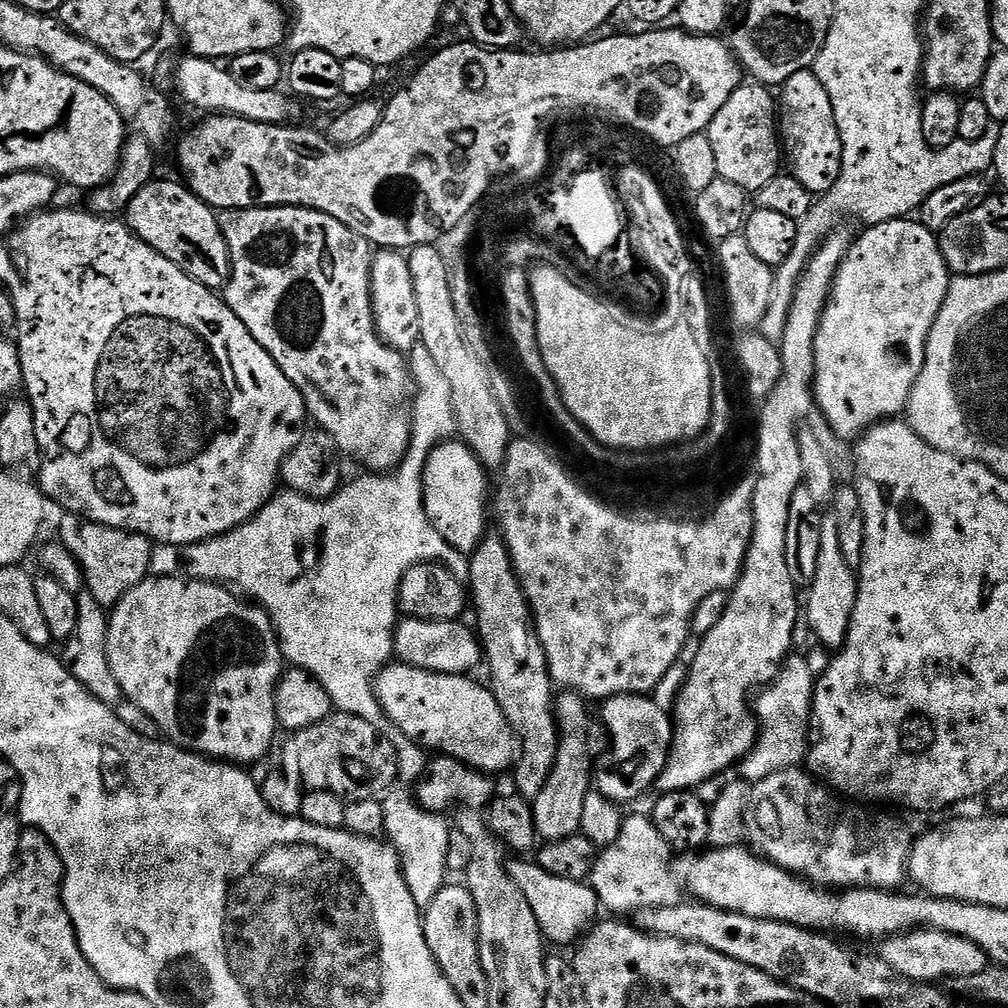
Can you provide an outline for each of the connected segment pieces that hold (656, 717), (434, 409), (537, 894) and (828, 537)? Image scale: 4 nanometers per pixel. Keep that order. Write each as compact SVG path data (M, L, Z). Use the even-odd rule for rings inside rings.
M651 695L638 696L611 696L603 701L604 716L602 723L606 729L607 739L610 741L612 757L608 764L597 763L594 768L594 788L610 801L623 802L622 800L636 800L648 787L655 785L660 778L660 772L666 766L668 754L672 750L674 739L674 720L665 709L659 708L652 701Z
M422 343L415 344L412 351L407 353L408 371L412 373L414 395L412 397L412 441L408 444L406 454L402 458L400 467L387 474L364 474L361 480L353 484L345 483L340 491L326 500L311 500L291 490L277 491L264 509L242 526L230 530L221 536L212 536L208 540L199 540L197 544L156 544L152 549L152 576L182 576L189 580L207 580L209 582L223 582L225 585L237 584L241 593L249 592L251 599L268 613L276 634L280 637L280 649L284 652L285 661L293 668L301 668L304 672L311 672L313 678L323 686L326 694L330 694L333 709L337 712L354 714L358 718L366 718L366 722L375 728L384 730L390 721L385 716L382 706L378 702L374 691L374 681L383 668L387 668L394 656L396 642L396 626L398 623L398 605L400 602L400 583L406 570L415 564L431 564L442 562L455 576L464 578L468 574L469 557L463 552L454 550L438 530L434 530L432 520L424 509L424 471L430 454L439 444L449 443L457 435L456 419L454 418L454 402L450 398L450 382L442 375L442 370L434 362L430 350Z
M528 858L512 859L507 861L510 878L514 882L514 886L518 886L518 890L522 890L526 902L530 902L530 910L534 910L534 918L538 918L540 933L544 936L545 941L549 945L572 943L575 945L591 929L597 919L596 911L601 911L602 908L600 899L596 897L591 883L570 878L558 878L554 874L542 870L539 864Z
M834 518L825 519L822 523L822 546L818 546L818 570L814 570L814 582L806 590L806 620L808 616L808 624L817 636L816 640L829 650L844 647L856 605L857 587L857 569L846 562L838 542L838 522Z

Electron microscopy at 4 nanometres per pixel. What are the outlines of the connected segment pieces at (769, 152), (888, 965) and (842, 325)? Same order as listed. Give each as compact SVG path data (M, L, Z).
M744 82L730 94L726 106L714 114L710 122L707 135L710 146L714 150L714 158L718 161L718 177L726 182L734 182L734 186L742 186L744 191L754 194L770 182L770 178L781 175L782 172L782 145L778 131L778 100L772 96L767 87L759 82Z
M929 928L889 936L879 948L880 956L884 959L883 967L897 977L913 982L948 982L958 976L982 974L982 970L990 967L982 946L974 946L970 938L958 938L954 934L942 934Z
M908 218L903 222L890 224L878 224L863 229L864 233L850 246L846 258L836 271L836 277L832 283L832 293L828 296L828 305L824 307L824 313L820 319L820 325L814 338L814 362L816 363L816 379L814 381L814 404L824 415L824 420L840 436L859 437L868 431L873 424L883 421L885 418L896 418L907 409L908 399L912 393L914 382L918 382L918 374L922 374L922 366L926 358L926 346L928 335L938 318L938 310L942 310L942 302L948 293L950 273L946 262L942 258L940 241L937 233L926 230L919 219Z

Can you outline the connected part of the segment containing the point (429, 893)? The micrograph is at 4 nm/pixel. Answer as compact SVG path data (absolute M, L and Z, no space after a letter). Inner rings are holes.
M392 790L383 797L382 803L385 812L385 824L383 831L387 839L400 857L400 866L404 874L404 881L414 898L414 902L421 906L427 906L442 890L449 875L446 862L446 850L448 849L448 834L450 824L444 821L443 815L428 812L416 800L411 791L396 792Z

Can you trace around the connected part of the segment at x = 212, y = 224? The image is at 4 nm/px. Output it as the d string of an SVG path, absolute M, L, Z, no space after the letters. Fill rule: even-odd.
M153 178L149 184L142 186L142 190L138 190L138 194L134 194L134 198L128 203L126 209L128 228L135 236L142 238L146 246L162 254L162 258L170 258L174 266L178 266L187 276L194 278L202 286L222 290L228 285L228 279L232 277L232 263L226 238L220 229L220 217L212 207L198 199L179 179L176 180Z

